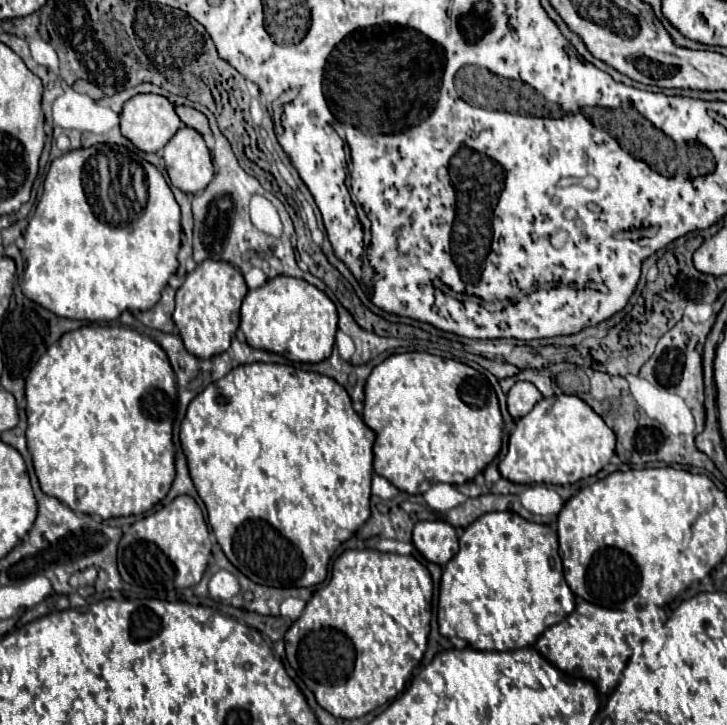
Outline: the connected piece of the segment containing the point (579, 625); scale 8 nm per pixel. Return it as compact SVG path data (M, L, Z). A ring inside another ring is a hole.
M580 602L574 612L564 618L560 624L548 628L536 642L536 650L554 666L560 670L590 680L600 692L608 694L616 688L616 682L622 676L622 670L632 654L632 648L628 644L630 626L626 622L624 612L628 610L614 610L614 608L600 608L596 604Z

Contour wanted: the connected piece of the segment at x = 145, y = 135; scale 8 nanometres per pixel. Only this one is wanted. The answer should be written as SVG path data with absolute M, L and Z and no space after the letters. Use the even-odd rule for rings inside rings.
M136 94L132 96L120 114L120 128L122 134L140 150L144 152L160 152L168 140L178 132L180 128L180 118L174 110L174 106L168 102L168 98L158 96L158 94Z

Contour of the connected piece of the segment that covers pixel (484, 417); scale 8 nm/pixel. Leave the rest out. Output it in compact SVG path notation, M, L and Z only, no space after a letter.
M426 352L392 354L366 380L364 422L376 432L373 470L398 490L424 494L438 482L466 484L500 452L502 414L490 382L478 370Z

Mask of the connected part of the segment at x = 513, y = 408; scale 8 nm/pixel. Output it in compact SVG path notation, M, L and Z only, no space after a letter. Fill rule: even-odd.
M516 382L508 392L508 412L514 420L528 414L542 398L540 390L532 382Z

